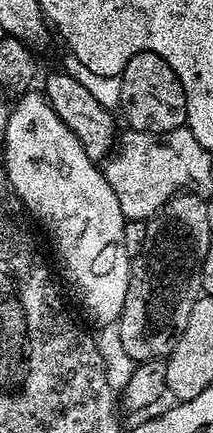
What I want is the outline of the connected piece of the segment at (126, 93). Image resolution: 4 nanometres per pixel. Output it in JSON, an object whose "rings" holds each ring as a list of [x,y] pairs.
{"rings":[[[136,50],[135,55],[125,64],[122,74],[118,77],[121,84],[118,109],[123,110],[123,118],[132,130],[140,130],[146,134],[164,134],[181,130],[187,124],[187,101],[185,88],[159,54],[148,50]]]}

